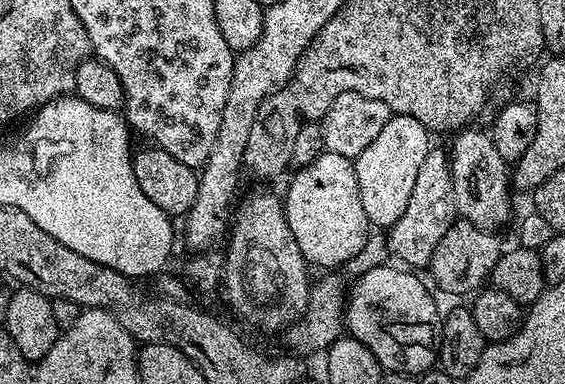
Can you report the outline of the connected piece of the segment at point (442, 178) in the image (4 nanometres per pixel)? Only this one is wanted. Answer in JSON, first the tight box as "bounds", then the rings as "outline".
{"bounds":[387,146,458,270],"outline":[[[437,146],[430,147],[427,158],[423,158],[423,167],[415,178],[415,186],[411,190],[411,199],[407,202],[407,210],[403,210],[399,222],[395,222],[387,230],[389,250],[397,256],[402,265],[413,270],[421,270],[428,265],[435,254],[435,246],[439,246],[443,234],[451,230],[454,220],[458,219],[455,206],[455,190],[449,169],[451,160],[445,152]]]}

